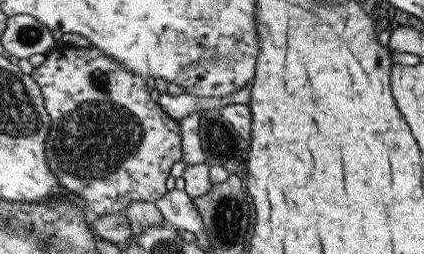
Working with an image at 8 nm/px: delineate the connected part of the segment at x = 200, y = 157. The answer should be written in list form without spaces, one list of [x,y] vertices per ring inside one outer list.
[[[196,110],[181,121],[181,150],[183,162],[188,166],[206,163],[206,155],[201,147],[199,136],[200,110]]]

